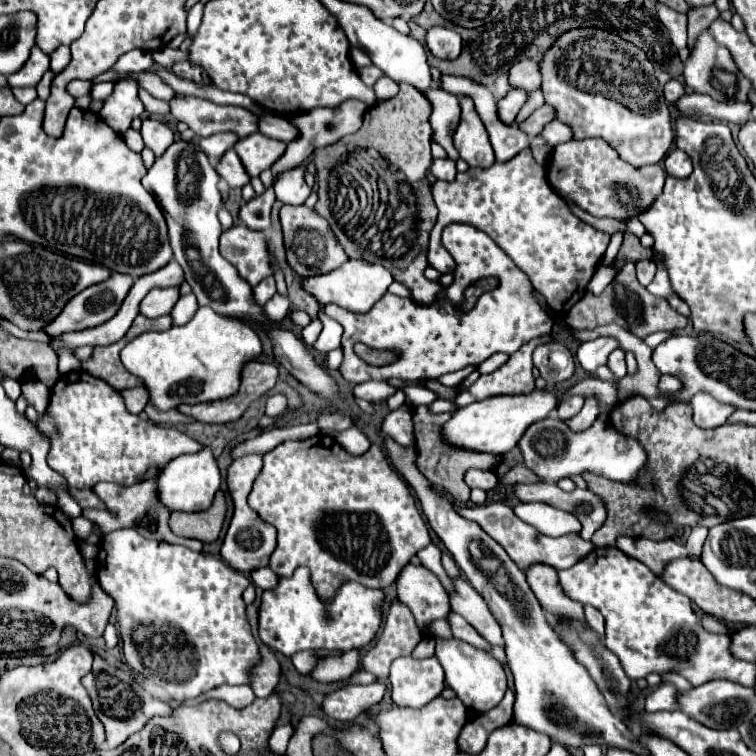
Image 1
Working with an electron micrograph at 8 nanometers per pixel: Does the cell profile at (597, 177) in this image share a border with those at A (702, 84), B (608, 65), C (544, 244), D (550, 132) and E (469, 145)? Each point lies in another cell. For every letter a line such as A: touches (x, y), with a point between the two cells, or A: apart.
A: apart
B: touches (615, 151)
C: touches (548, 180)
D: touches (562, 142)
E: apart

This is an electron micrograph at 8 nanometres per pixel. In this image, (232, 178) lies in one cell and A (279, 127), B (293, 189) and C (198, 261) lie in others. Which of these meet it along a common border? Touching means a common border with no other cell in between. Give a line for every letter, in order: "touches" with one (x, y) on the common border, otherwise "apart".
A: apart
B: apart
C: touches (216, 170)

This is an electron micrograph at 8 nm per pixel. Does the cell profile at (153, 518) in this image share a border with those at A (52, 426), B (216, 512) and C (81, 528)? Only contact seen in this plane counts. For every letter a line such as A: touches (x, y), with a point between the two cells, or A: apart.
A: touches (116, 483)
B: touches (171, 529)
C: touches (89, 520)

